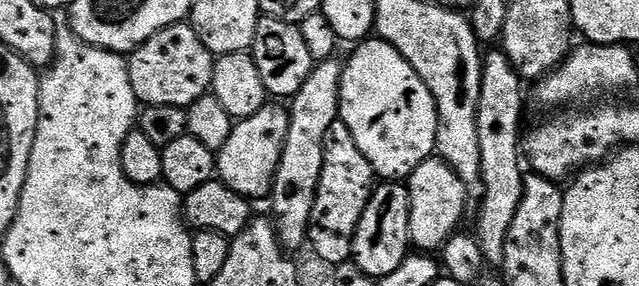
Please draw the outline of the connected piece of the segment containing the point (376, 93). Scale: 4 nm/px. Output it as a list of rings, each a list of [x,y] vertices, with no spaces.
[[[368,38],[357,43],[351,50],[352,57],[343,61],[344,73],[340,79],[340,121],[350,126],[350,134],[354,134],[354,142],[358,142],[358,150],[366,154],[373,173],[384,182],[404,182],[414,170],[436,150],[438,134],[438,110],[434,106],[434,98],[430,90],[426,90],[426,82],[418,78],[414,66],[382,39]]]

